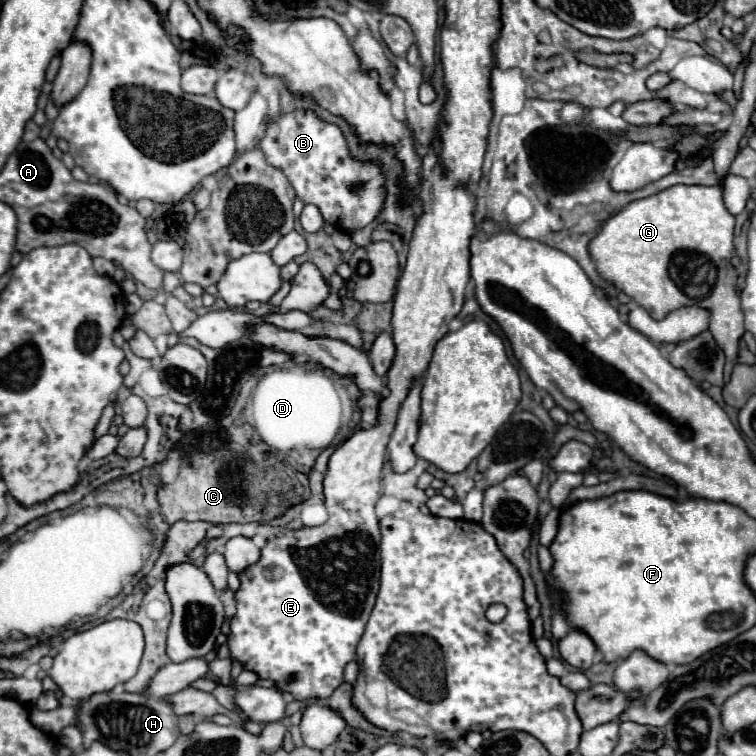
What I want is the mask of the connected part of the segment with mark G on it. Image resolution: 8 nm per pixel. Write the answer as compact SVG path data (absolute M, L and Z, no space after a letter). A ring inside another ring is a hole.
M678 184L678 186L672 186L668 190L662 190L650 198L644 198L644 200L636 200L632 204L628 204L622 212L618 212L616 216L612 216L604 226L602 230L598 232L598 236L590 242L590 254L596 262L596 268L600 272L600 276L608 282L612 282L618 290L626 292L632 300L636 300L642 308L646 308L650 312L650 316L654 316L654 320L662 320L664 316L668 316L672 310L678 310L678 308L684 308L684 306L698 306L702 310L708 310L710 312L710 334L714 336L714 342L718 344L718 348L722 348L724 356L726 356L726 364L724 364L724 376L726 380L730 378L730 372L734 370L734 366L738 364L738 352L740 352L740 340L744 336L744 316L742 316L742 308L740 308L740 294L736 290L736 282L738 282L738 270L732 266L730 258L732 258L732 250L734 250L734 216L724 208L724 202L722 202L722 190L720 186L684 186L684 184Z

